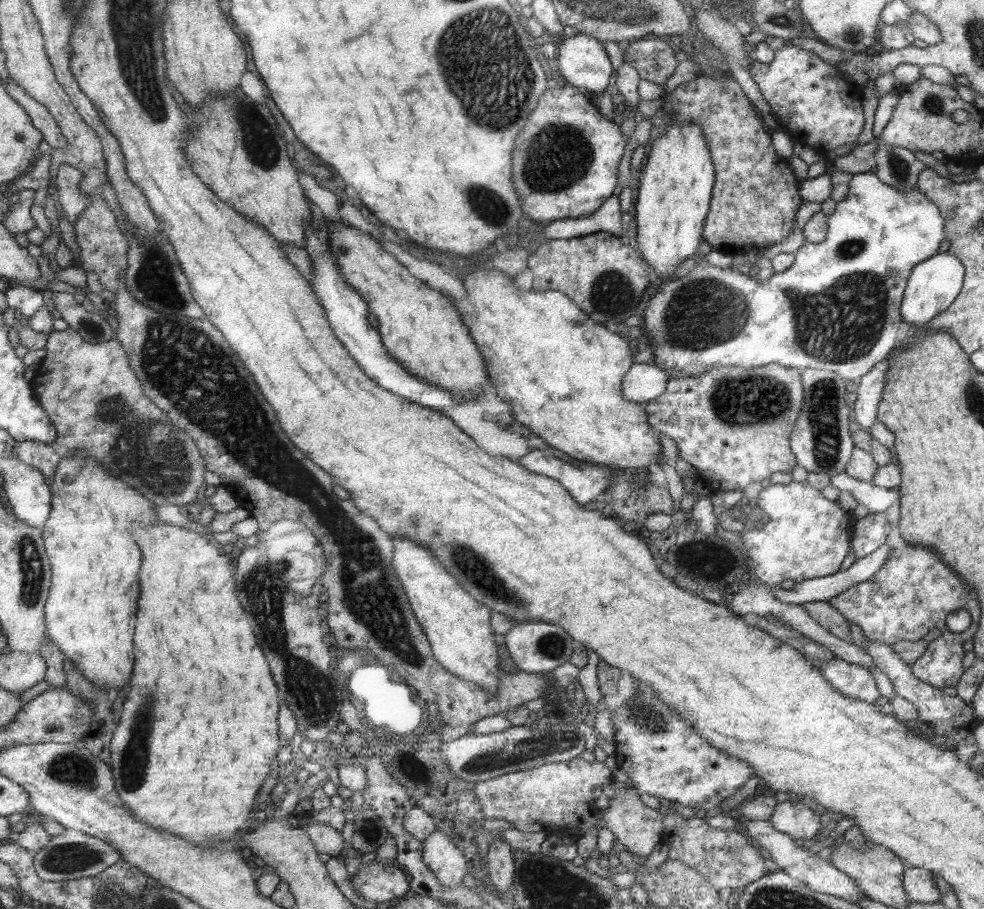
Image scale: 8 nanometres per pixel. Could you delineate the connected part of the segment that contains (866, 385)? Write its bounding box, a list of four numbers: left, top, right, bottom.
[850,356,890,430]

